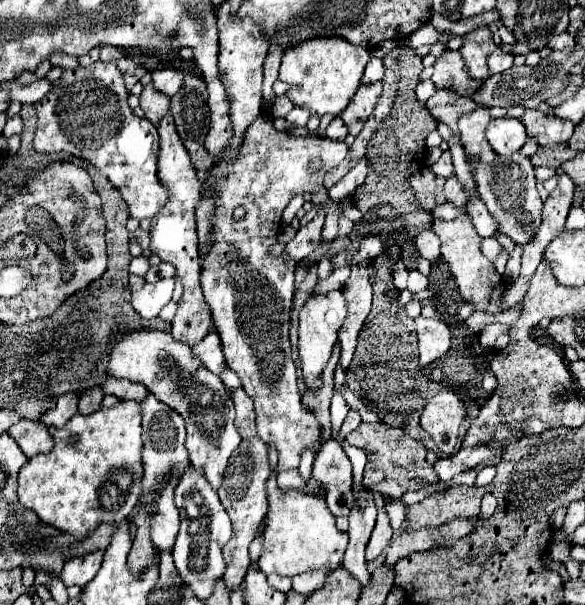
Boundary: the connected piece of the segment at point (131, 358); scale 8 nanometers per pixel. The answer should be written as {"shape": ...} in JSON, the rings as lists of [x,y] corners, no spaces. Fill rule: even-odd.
{"shape":[[[133,331],[125,333],[109,353],[107,373],[111,377],[129,379],[133,383],[145,385],[159,401],[169,405],[185,419],[187,441],[191,463],[201,469],[213,491],[219,491],[225,477],[229,457],[241,443],[241,435],[233,423],[235,407],[227,395],[225,385],[217,375],[203,367],[199,359],[191,355],[191,347],[175,341],[165,331]]]}

